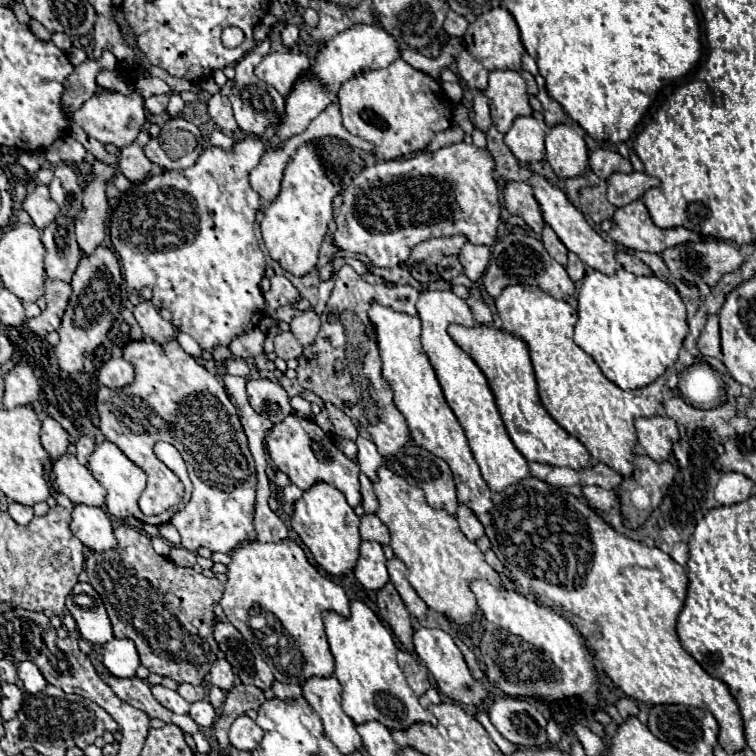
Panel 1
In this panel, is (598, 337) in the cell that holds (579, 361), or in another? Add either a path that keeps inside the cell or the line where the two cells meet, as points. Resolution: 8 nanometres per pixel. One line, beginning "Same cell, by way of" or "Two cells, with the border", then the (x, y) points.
Two cells, with the border (577, 309), (578, 321), (576, 322), (573, 335), (574, 342), (594, 359), (594, 362), (602, 370), (602, 374), (608, 380), (614, 382)

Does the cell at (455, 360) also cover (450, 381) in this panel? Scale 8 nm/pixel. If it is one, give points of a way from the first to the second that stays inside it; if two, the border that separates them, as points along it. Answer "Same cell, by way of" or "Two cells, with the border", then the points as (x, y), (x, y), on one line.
Same cell, by way of (451, 371)

